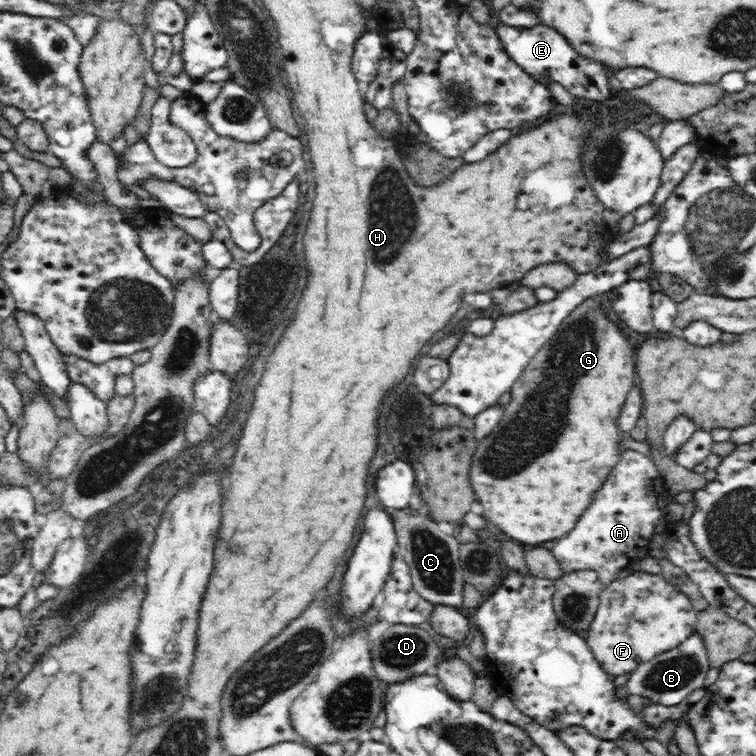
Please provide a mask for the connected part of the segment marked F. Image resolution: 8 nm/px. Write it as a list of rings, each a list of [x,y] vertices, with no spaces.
[[[636,571],[604,586],[586,643],[604,671],[617,677],[673,650],[695,632],[696,625],[697,610],[686,594],[661,574]]]

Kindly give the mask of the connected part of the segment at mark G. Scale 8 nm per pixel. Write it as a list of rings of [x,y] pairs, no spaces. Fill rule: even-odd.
[[[592,296],[585,299],[576,309],[562,321],[560,328],[556,334],[548,340],[548,342],[540,348],[535,357],[525,366],[520,378],[512,385],[509,390],[510,400],[505,404],[502,420],[498,422],[496,428],[477,442],[477,450],[473,454],[470,470],[470,483],[475,494],[476,505],[478,509],[484,508],[479,512],[484,512],[486,518],[500,528],[506,536],[520,540],[524,544],[540,544],[552,538],[562,538],[564,534],[568,534],[572,530],[572,526],[576,526],[580,514],[584,514],[584,510],[588,508],[588,502],[592,502],[592,490],[600,490],[600,486],[606,482],[612,466],[616,466],[617,459],[624,452],[621,446],[622,431],[618,429],[618,416],[620,416],[621,407],[624,406],[626,396],[630,389],[634,386],[636,380],[636,372],[632,368],[632,350],[628,340],[624,338],[624,334],[620,334],[618,326],[614,322],[610,322],[606,318],[604,312],[604,300],[606,296]]]

